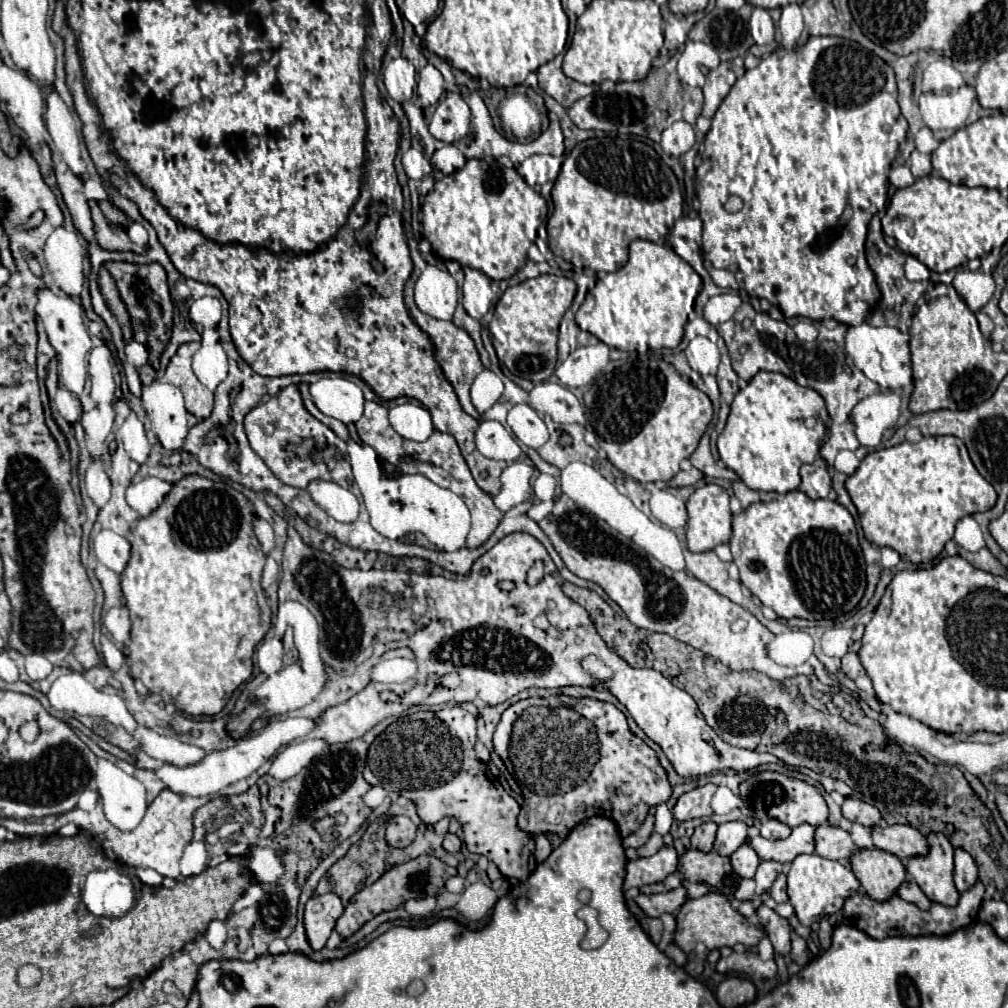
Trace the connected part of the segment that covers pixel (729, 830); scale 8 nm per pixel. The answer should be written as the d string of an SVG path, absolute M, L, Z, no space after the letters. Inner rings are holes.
M726 822L718 826L714 850L720 852L722 856L730 856L746 842L748 842L748 826L744 822Z

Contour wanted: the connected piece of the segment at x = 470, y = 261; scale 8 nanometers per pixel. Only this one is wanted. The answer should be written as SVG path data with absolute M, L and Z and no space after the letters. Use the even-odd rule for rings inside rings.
M468 160L462 170L436 180L424 198L422 214L424 238L432 244L434 254L444 260L456 260L460 266L480 270L492 280L508 280L526 264L526 252L535 242L539 226L547 219L548 208L546 200L534 192L514 168L494 166L486 160Z

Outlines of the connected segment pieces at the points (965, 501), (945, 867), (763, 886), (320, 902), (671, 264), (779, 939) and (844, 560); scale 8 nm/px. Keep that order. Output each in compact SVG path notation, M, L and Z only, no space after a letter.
M926 436L916 444L902 442L892 448L870 452L860 462L860 468L848 476L846 490L858 508L866 540L876 546L894 548L902 560L914 564L932 562L944 550L944 544L954 536L954 528L964 516L986 512L998 500L996 490L974 468L964 442L956 436Z
M944 834L928 836L928 856L916 856L908 860L906 872L922 892L942 906L956 906L960 892L954 886L954 848Z
M762 860L760 866L758 866L758 872L756 872L756 876L754 876L756 894L768 892L780 872L782 872L782 864L780 864L780 862L772 862L772 860L766 862L766 860Z
M334 892L328 894L314 894L306 902L304 910L304 928L308 942L314 950L322 950L326 946L326 940L330 938L330 932L336 926L336 920L342 916L344 906L340 898Z
M634 240L630 244L630 260L620 270L600 278L596 286L588 292L584 304L576 312L576 324L584 332L594 334L600 342L616 350L642 353L648 349L676 348L683 338L684 326L689 313L694 309L700 288L702 278L670 246L662 246L650 240Z
M762 904L758 910L758 922L766 930L766 936L772 940L772 946L778 954L788 954L790 952L790 934L792 926L788 924L786 918L782 918L778 912Z
M792 490L770 502L750 504L732 520L732 556L740 570L742 584L764 604L770 606L780 618L806 618L806 620L842 620L850 616L866 592L866 562L858 544L858 532L850 512L832 502L808 500L804 492Z

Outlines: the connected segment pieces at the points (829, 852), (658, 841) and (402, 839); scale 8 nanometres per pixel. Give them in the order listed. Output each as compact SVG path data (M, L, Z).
M818 826L816 830L816 854L820 854L822 858L828 860L850 860L856 852L860 852L862 848L858 848L850 834L844 832L842 828L834 828L834 826Z
M652 832L650 840L648 840L644 846L636 848L636 854L638 854L638 856L652 856L652 854L656 854L662 846L664 846L662 836L660 836L660 834L656 834L656 832Z
M394 816L386 824L386 842L394 848L406 848L416 836L416 826L408 816Z

